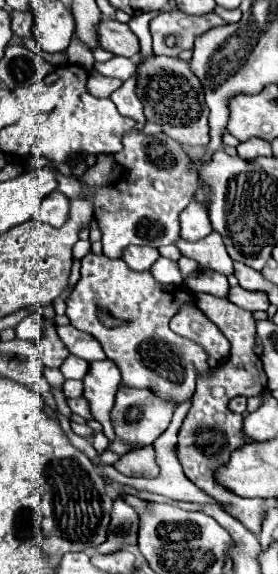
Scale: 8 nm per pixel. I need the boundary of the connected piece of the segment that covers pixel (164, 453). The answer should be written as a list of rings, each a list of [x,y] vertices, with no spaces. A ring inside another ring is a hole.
[[[191,399],[188,401],[183,401],[177,409],[175,409],[175,413],[173,413],[173,421],[171,421],[171,425],[169,425],[169,429],[153,443],[153,449],[155,449],[155,455],[157,455],[157,465],[159,465],[159,475],[154,479],[147,479],[143,477],[127,477],[121,473],[119,473],[113,466],[111,465],[102,465],[102,464],[94,464],[95,467],[99,469],[101,473],[104,473],[114,481],[118,482],[121,485],[128,485],[129,487],[135,487],[137,491],[147,492],[148,494],[157,494],[163,495],[163,497],[169,497],[169,499],[175,499],[175,501],[191,501],[191,503],[217,503],[211,495],[205,495],[201,489],[197,489],[185,475],[183,475],[183,471],[181,471],[181,467],[179,467],[179,461],[177,461],[177,455],[175,455],[175,443],[177,443],[177,431],[179,431],[179,427],[181,427],[181,421],[185,419],[185,415],[187,415],[187,411],[189,411],[191,407]]]

